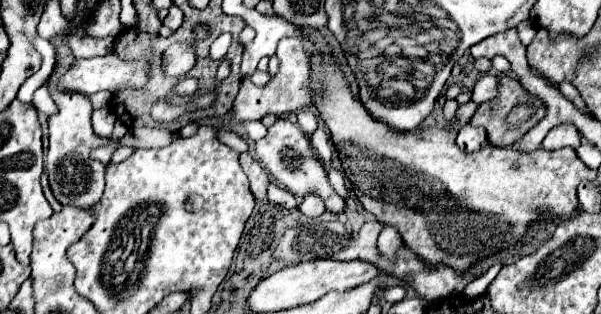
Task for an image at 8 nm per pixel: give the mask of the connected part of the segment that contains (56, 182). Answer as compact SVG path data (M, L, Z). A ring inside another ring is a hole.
M58 34L50 38L50 44L54 46L56 52L56 64L54 72L48 80L48 90L52 100L58 106L58 112L48 116L48 126L50 126L50 148L46 156L46 172L50 180L52 194L62 206L90 206L100 200L102 190L104 190L104 164L98 160L90 158L90 152L98 146L108 144L106 138L100 138L94 134L92 124L90 124L90 114L92 114L92 102L88 96L80 92L68 92L58 86L60 76L74 64L74 54L68 46L68 34Z

